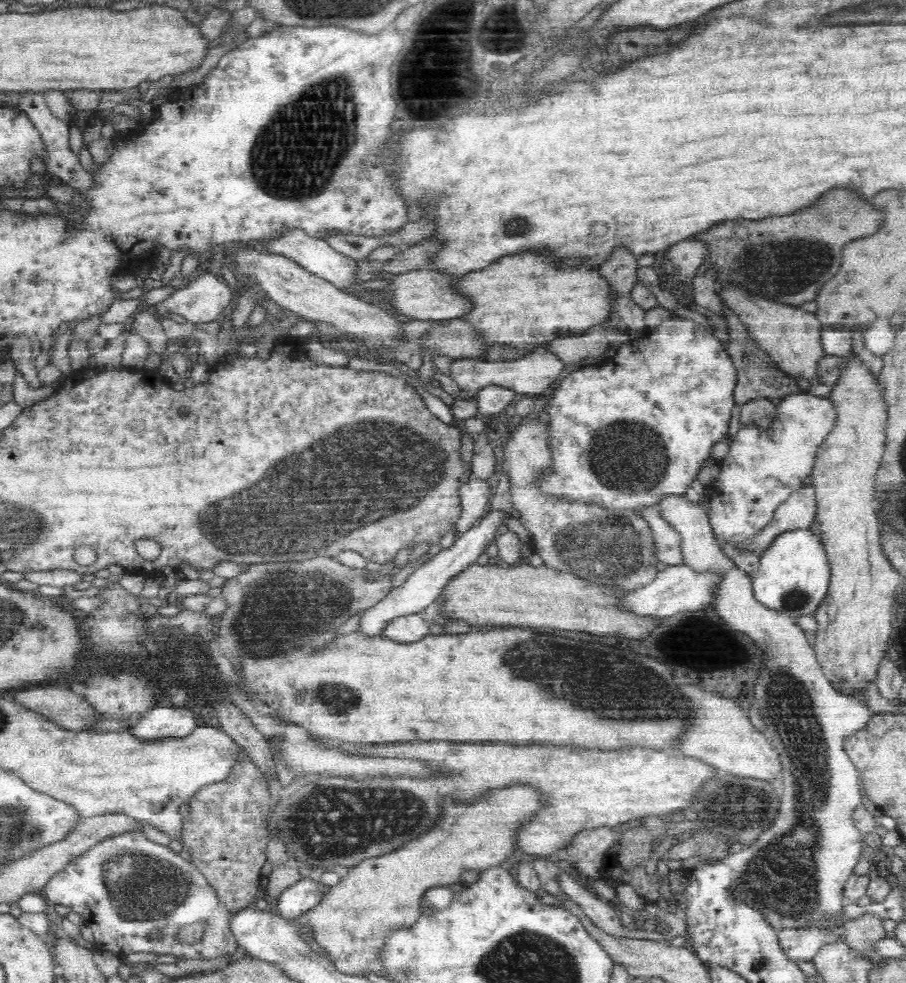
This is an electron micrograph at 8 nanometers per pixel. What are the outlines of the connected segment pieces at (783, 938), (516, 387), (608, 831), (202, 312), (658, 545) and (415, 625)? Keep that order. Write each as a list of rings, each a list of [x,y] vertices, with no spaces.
[[[838,920],[825,921],[825,927],[814,927],[810,924],[807,928],[785,929],[777,932],[779,946],[783,954],[793,962],[812,961],[816,952],[824,943],[828,944],[830,937],[830,925],[838,924]]]
[[[542,349],[511,361],[490,362],[481,359],[454,358],[454,362],[450,366],[450,376],[461,390],[471,396],[474,396],[474,394],[476,396],[476,392],[481,388],[498,385],[513,390],[519,397],[522,397],[543,393],[558,378],[564,365],[565,363],[555,354],[552,354],[549,349]]]
[[[611,826],[584,830],[584,832],[576,834],[574,840],[566,848],[562,848],[546,858],[550,862],[569,862],[574,868],[577,868],[580,874],[593,877],[595,861],[606,850],[611,850],[619,837],[618,831]]]
[[[208,271],[198,272],[193,278],[185,285],[180,285],[163,302],[155,304],[154,316],[168,318],[170,314],[180,314],[193,324],[219,320],[224,308],[232,304],[232,289],[227,282],[222,282]]]
[[[642,508],[639,514],[646,519],[653,532],[656,556],[660,567],[682,565],[680,533],[662,518],[656,508]]]
[[[419,613],[396,617],[384,628],[384,637],[400,643],[411,643],[430,635],[429,625]]]

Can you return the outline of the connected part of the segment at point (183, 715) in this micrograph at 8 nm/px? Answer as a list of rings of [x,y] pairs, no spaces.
[[[159,704],[147,710],[128,733],[139,740],[158,740],[178,738],[192,732],[196,718],[191,709],[182,704],[160,706]]]

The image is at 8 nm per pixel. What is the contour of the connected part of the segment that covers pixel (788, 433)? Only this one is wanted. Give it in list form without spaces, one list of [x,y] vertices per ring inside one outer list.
[[[808,392],[790,394],[777,400],[776,411],[778,411],[778,418],[775,418],[770,430],[762,431],[754,425],[740,428],[736,438],[729,441],[729,452],[719,461],[721,471],[718,477],[708,487],[704,486],[704,498],[700,504],[708,511],[714,536],[736,548],[744,547],[741,544],[746,539],[751,539],[761,528],[764,528],[766,523],[772,520],[776,508],[801,488],[805,478],[811,476],[819,447],[837,424],[834,400],[810,395]]]

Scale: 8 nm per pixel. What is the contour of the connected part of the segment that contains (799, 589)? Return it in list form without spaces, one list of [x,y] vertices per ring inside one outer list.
[[[809,528],[782,532],[760,555],[760,565],[751,576],[755,599],[771,610],[782,612],[796,620],[804,614],[814,614],[827,595],[830,565],[821,539]]]

